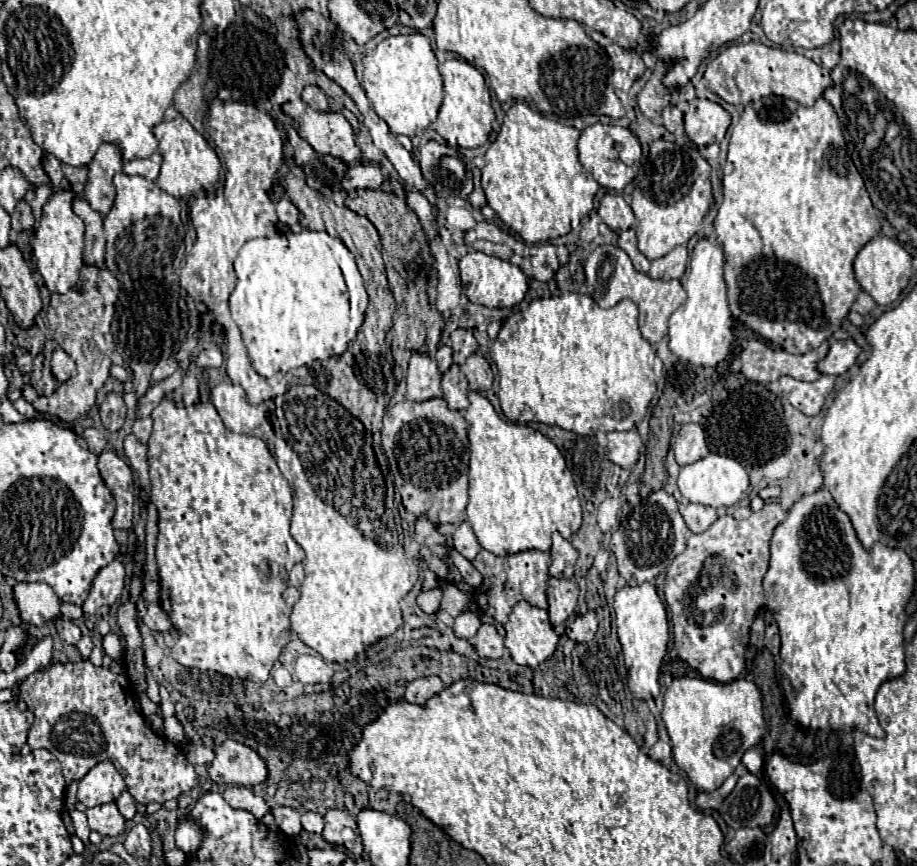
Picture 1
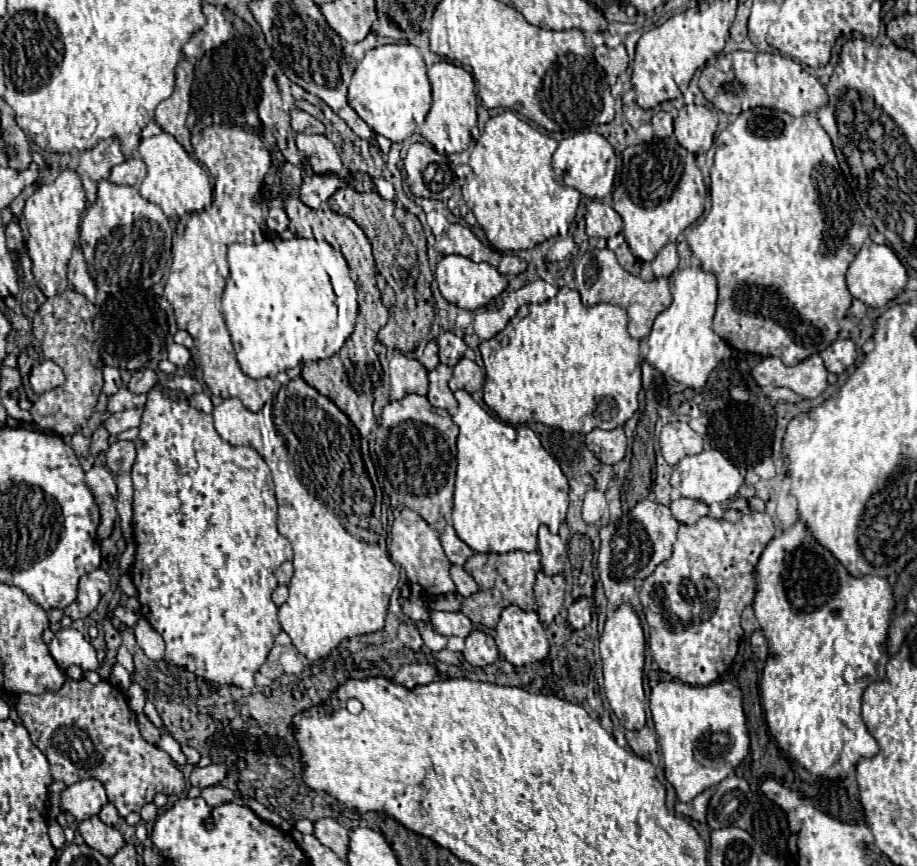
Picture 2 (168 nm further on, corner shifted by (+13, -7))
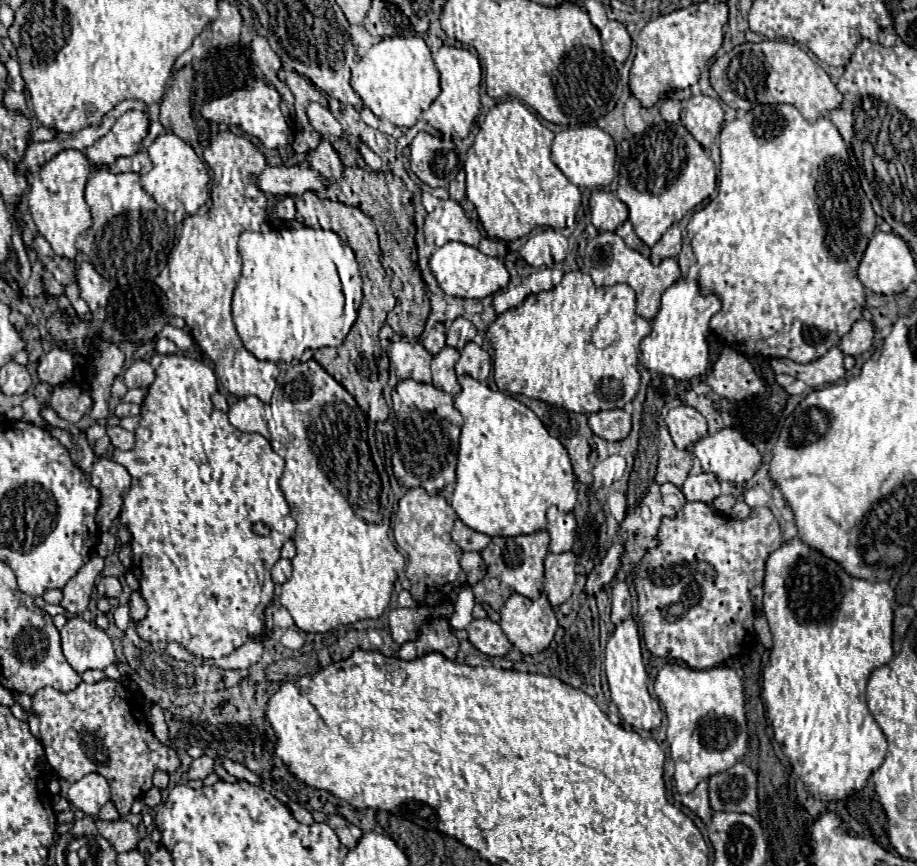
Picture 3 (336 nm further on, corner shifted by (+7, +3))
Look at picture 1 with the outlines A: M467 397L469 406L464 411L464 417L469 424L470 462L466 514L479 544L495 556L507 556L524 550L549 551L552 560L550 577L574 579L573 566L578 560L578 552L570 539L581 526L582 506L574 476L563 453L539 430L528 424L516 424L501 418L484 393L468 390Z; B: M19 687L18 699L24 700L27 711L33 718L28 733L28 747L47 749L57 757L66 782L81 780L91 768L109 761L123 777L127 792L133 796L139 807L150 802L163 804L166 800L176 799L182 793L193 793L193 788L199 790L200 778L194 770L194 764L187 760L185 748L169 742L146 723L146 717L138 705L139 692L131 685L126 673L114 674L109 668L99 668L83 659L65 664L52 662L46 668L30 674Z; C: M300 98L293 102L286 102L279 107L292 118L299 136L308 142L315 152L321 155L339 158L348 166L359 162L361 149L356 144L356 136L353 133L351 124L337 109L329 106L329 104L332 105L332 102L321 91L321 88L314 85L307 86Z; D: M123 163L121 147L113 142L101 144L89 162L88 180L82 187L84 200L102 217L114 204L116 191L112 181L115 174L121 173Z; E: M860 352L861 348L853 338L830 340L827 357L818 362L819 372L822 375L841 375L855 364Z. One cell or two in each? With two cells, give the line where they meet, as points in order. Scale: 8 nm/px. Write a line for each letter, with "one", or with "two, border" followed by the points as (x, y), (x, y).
A: two, border (569, 539), (555, 530), (551, 534), (551, 545), (548, 550)
B: one
C: two, border (302, 98), (304, 103), (315, 110), (329, 111), (333, 109)
D: one
E: one

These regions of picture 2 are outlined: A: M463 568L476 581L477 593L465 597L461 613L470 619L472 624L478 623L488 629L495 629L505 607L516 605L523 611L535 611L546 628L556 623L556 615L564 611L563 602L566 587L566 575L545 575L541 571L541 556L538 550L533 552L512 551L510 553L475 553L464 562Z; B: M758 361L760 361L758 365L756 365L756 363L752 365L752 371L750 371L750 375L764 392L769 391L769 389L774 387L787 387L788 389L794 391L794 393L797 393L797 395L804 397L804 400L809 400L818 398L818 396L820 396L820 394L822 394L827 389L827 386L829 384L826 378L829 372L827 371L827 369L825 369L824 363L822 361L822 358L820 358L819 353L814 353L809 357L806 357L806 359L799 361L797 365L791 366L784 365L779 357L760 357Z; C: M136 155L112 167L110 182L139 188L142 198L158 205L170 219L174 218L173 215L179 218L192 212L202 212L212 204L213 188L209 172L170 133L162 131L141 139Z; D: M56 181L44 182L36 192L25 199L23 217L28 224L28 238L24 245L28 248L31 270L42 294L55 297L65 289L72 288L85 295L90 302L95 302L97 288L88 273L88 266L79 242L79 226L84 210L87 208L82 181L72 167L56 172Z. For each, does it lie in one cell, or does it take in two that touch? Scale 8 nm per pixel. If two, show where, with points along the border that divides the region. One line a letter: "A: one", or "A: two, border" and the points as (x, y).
A: two, border (540, 571), (535, 575), (532, 588), (537, 611)
B: one
C: two, border (137, 157), (141, 159), (146, 168), (146, 174), (138, 185), (139, 187)
D: two, border (77, 242), (73, 246), (66, 266), (66, 278), (69, 287)

